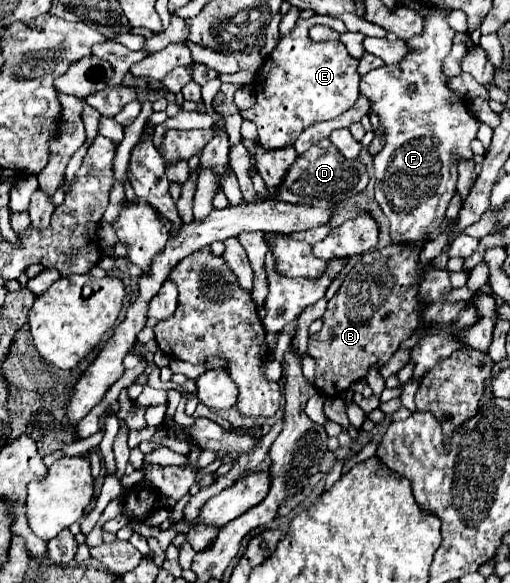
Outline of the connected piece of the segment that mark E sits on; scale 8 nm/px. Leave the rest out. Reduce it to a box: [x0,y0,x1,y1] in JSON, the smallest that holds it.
[241,16,361,148]

